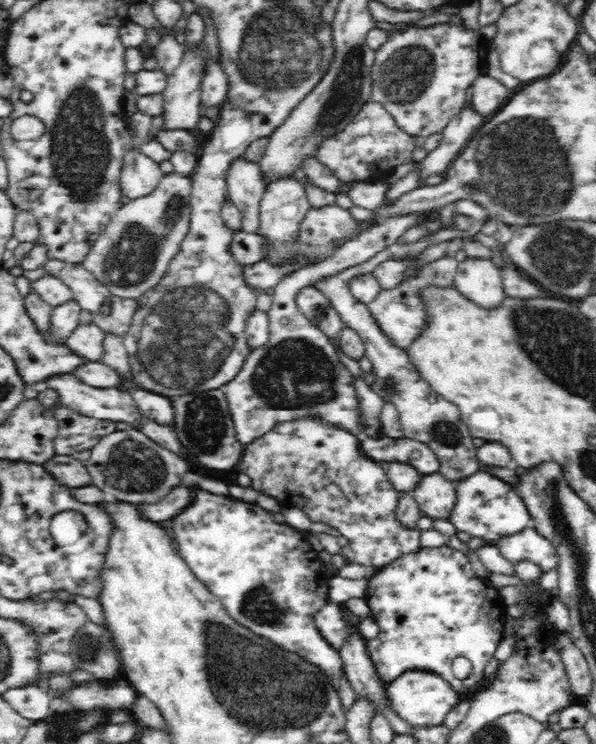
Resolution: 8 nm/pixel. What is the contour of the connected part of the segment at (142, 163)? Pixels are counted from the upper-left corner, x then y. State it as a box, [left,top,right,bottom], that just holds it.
[120,148,163,199]

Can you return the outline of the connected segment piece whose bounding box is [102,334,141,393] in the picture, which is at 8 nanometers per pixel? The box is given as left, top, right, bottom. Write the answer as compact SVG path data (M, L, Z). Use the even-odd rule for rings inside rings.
M106 334L104 347L103 364L106 364L120 377L117 390L128 393L139 390L141 388L140 384L134 377L134 371L132 371L132 366L130 365L130 356L121 337Z

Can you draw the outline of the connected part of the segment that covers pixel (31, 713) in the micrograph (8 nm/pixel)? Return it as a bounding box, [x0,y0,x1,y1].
[1,680,50,719]

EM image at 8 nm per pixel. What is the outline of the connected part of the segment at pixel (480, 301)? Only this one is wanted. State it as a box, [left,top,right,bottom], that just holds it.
[453,257,508,310]

